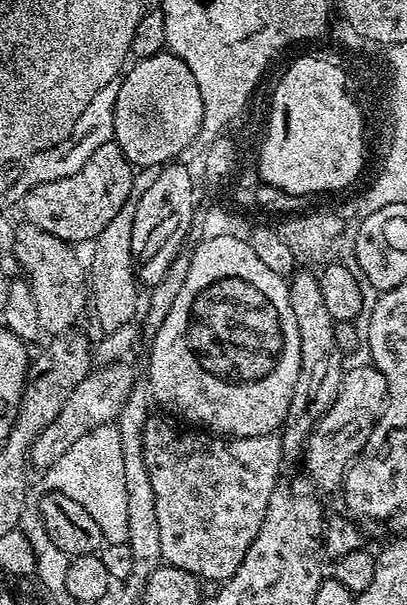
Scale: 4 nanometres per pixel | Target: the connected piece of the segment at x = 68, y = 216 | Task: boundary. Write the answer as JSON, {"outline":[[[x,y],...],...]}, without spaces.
{"outline":[[[116,143],[103,144],[86,158],[86,166],[71,178],[58,178],[58,182],[46,182],[34,186],[22,201],[23,219],[39,230],[46,230],[54,238],[65,240],[67,244],[80,246],[83,240],[95,241],[97,236],[110,226],[114,214],[126,206],[132,193],[133,165]]]}

